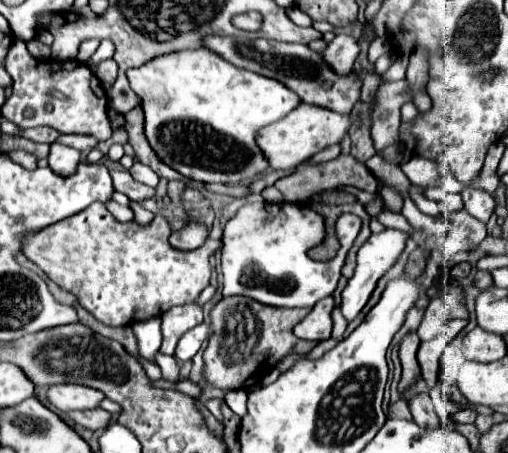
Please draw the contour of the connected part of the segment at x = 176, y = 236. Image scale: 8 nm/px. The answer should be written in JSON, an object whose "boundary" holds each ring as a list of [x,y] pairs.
{"boundary":[[[191,222],[191,226],[183,226],[181,230],[177,230],[169,236],[171,246],[175,250],[183,250],[183,252],[197,250],[199,246],[205,244],[205,240],[207,240],[207,228],[197,222]]]}

